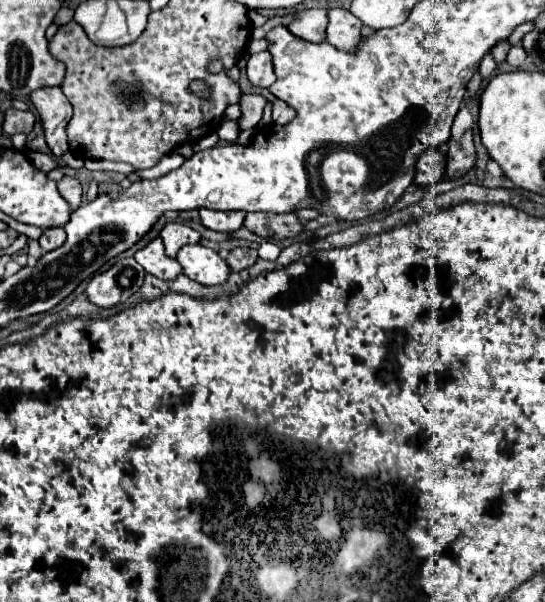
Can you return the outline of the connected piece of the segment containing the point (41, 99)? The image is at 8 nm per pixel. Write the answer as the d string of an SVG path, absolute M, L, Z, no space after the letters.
M41 88L31 94L31 100L41 116L45 140L57 140L57 144L49 148L63 148L63 154L69 152L65 126L71 120L71 104L61 92L61 88Z

